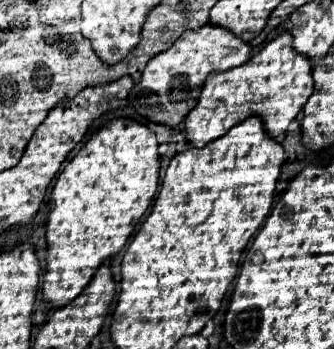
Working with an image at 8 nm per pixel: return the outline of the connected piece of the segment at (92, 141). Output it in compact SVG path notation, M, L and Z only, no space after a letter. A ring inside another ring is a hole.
M124 117L112 119L98 127L82 145L82 149L64 165L50 195L50 215L46 225L46 239L48 239L48 255L46 255L46 273L42 283L44 299L50 301L54 307L62 307L70 303L76 295L92 279L98 265L116 255L136 225L140 223L142 215L150 207L160 177L160 155L158 155L158 139L156 135L138 121L130 121Z

